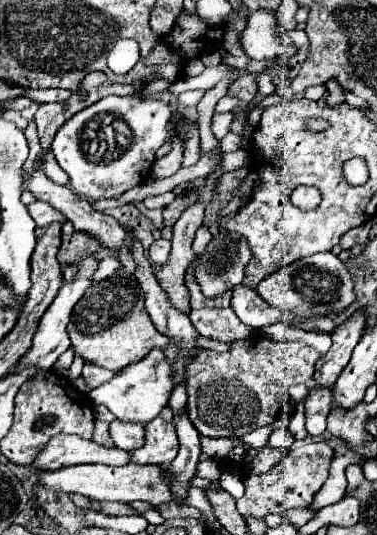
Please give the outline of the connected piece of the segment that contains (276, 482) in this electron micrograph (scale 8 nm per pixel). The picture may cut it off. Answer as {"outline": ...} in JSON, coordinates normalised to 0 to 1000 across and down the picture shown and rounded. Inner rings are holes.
{"outline":[[[854,822],[854,826],[817,826],[764,841],[764,849],[737,867],[727,867],[716,882],[668,886],[653,879],[653,890],[642,897],[650,925],[626,938],[631,955],[653,968],[658,964],[695,968],[721,957],[753,961],[759,953],[775,950],[817,950],[833,938],[838,920],[870,893],[875,860],[881,860],[881,837],[865,822]]]}

